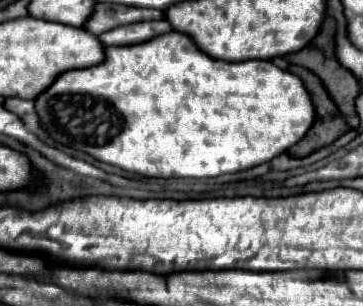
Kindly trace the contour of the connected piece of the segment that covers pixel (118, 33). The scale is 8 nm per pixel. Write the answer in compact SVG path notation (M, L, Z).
M158 20L158 22L136 22L136 24L126 24L118 26L114 30L108 30L100 34L100 42L104 46L130 46L130 44L140 44L144 40L152 40L160 34L172 32L174 28L170 26L168 20Z

